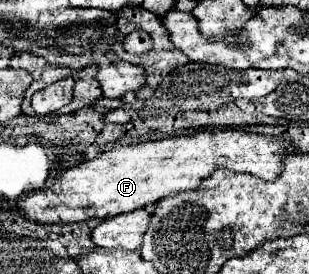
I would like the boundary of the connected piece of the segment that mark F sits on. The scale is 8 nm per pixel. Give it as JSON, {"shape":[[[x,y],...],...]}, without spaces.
{"shape":[[[201,131],[187,137],[169,137],[129,147],[115,147],[91,161],[83,161],[77,167],[63,171],[49,183],[51,187],[17,199],[17,211],[25,219],[39,225],[109,219],[141,209],[149,203],[157,203],[167,195],[195,189],[203,177],[211,175],[219,167],[273,181],[283,169],[283,151],[291,151],[289,141],[243,131]]]}

